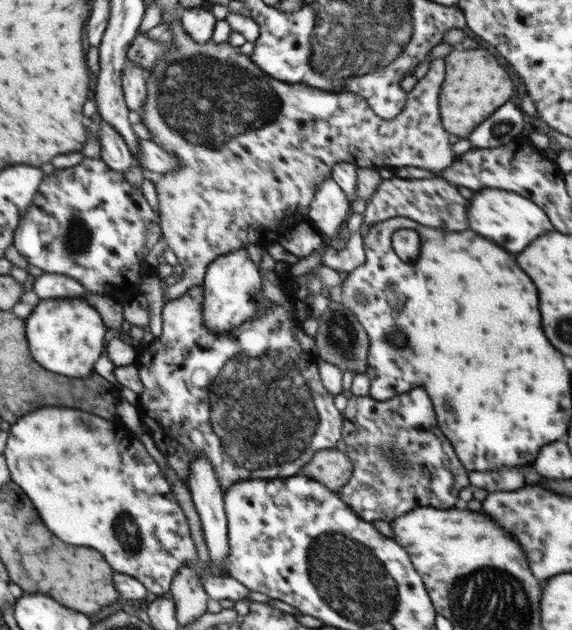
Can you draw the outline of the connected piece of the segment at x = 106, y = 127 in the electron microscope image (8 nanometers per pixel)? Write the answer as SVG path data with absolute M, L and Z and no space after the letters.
M105 119L99 127L99 143L101 146L101 158L108 163L117 173L125 173L129 167L137 166L137 160L133 157L122 135L115 131L111 123Z

